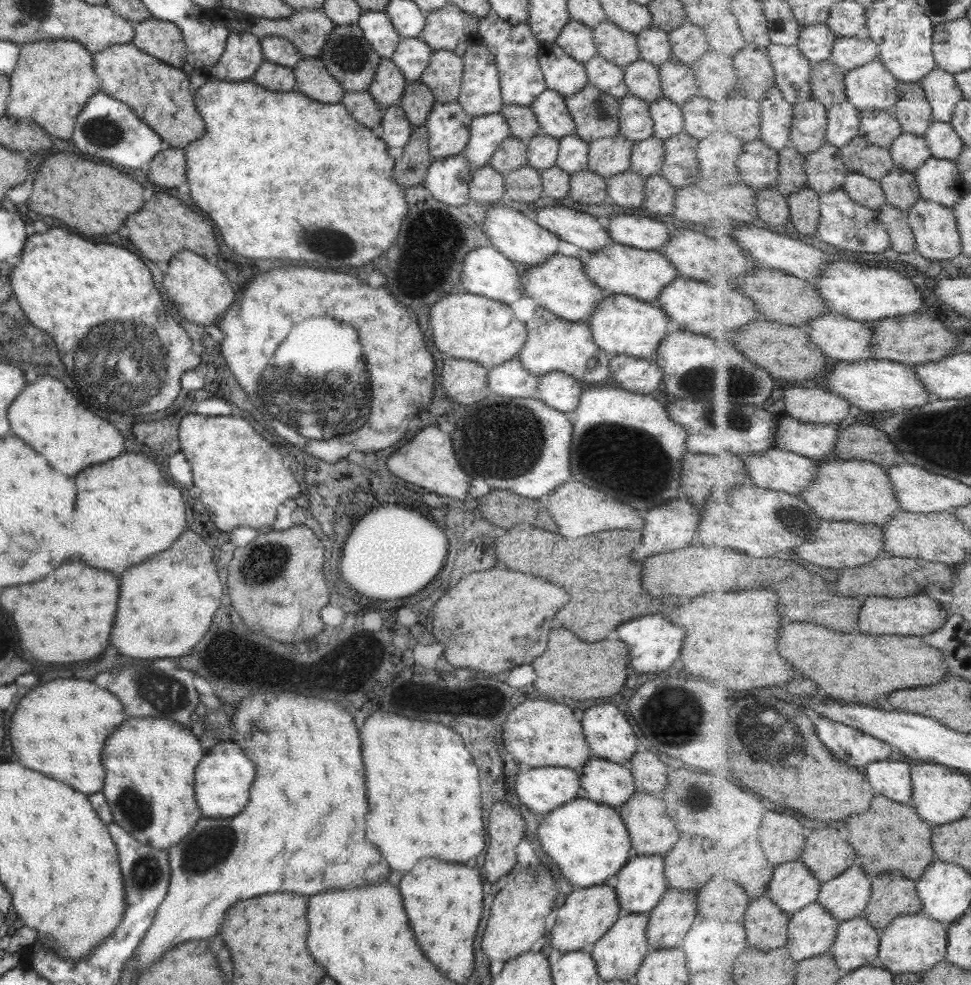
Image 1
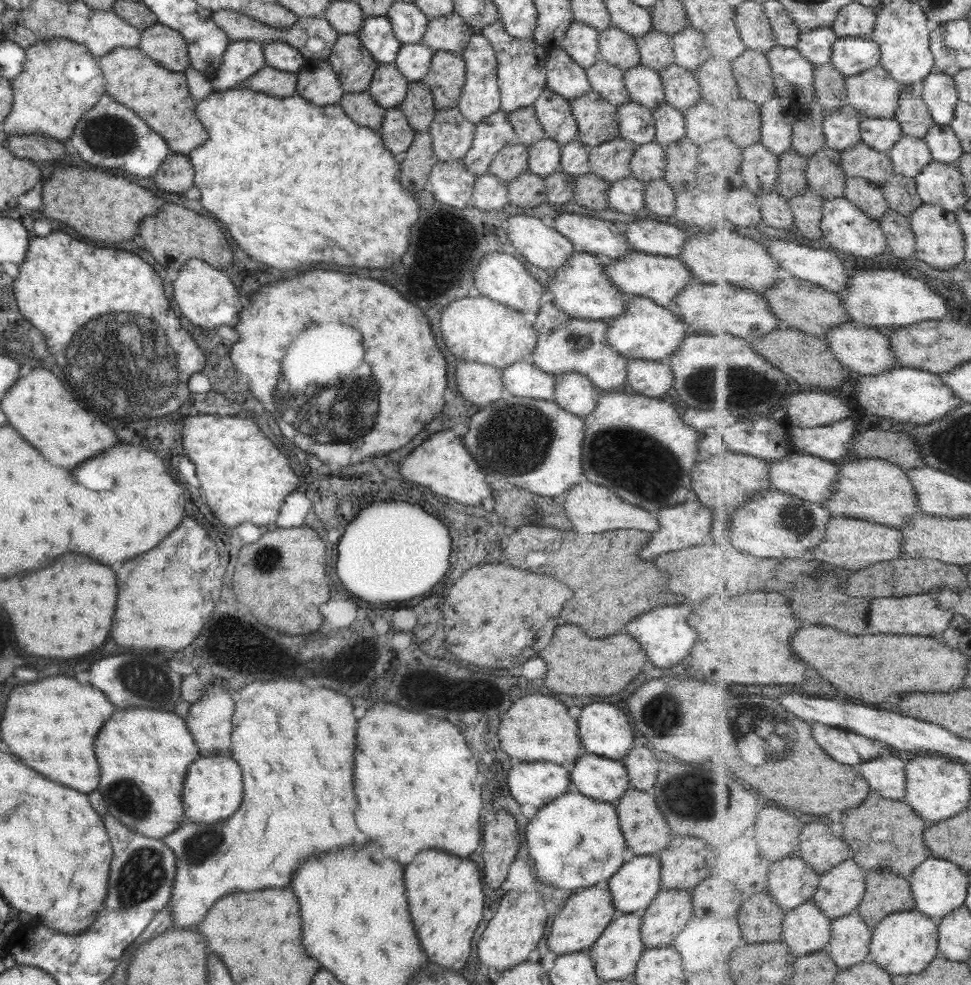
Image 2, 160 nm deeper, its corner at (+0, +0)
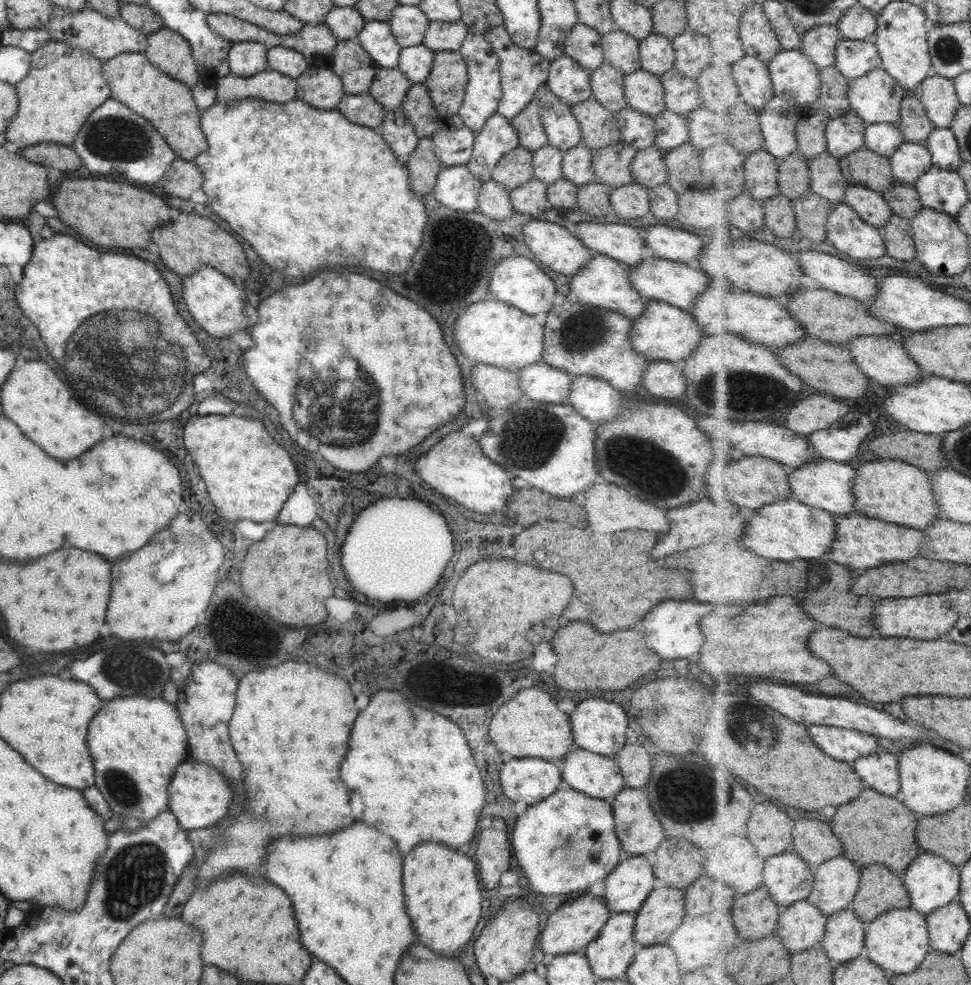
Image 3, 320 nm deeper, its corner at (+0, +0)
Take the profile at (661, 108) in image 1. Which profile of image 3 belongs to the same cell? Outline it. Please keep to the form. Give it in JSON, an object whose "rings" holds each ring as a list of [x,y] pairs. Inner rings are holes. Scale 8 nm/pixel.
{"rings":[[[663,109],[652,116],[654,124],[654,145],[664,152],[669,152],[688,141],[686,119],[682,115]]]}

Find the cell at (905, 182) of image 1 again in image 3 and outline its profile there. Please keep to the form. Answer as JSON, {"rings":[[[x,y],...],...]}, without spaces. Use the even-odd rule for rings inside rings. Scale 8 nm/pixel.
{"rings":[[[896,181],[893,186],[883,193],[895,215],[912,220],[924,206],[919,196],[919,191],[913,185]]]}

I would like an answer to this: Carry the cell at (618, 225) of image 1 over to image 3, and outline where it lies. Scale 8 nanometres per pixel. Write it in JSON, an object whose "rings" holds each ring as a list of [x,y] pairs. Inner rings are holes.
{"rings":[[[651,226],[642,228],[640,232],[650,255],[686,265],[697,264],[706,238],[706,234],[691,234],[687,230],[667,226]]]}

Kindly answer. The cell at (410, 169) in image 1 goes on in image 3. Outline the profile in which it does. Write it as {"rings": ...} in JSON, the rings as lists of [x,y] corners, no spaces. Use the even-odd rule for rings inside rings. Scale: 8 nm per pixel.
{"rings":[[[430,137],[418,139],[417,146],[404,163],[408,170],[408,186],[417,196],[431,192],[436,176],[443,168],[443,164],[434,155],[433,147]]]}

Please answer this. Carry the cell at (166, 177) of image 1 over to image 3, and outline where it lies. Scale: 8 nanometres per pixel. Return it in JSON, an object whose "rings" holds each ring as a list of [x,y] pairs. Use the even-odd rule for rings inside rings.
{"rings":[[[178,157],[166,168],[159,185],[169,196],[189,200],[189,196],[201,188],[203,175],[200,168],[193,162]]]}

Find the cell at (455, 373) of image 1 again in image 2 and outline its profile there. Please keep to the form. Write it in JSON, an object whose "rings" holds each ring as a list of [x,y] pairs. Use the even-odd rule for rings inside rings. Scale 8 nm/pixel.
{"rings":[[[473,361],[459,362],[455,368],[455,382],[459,392],[473,404],[491,404],[505,393],[502,369]]]}

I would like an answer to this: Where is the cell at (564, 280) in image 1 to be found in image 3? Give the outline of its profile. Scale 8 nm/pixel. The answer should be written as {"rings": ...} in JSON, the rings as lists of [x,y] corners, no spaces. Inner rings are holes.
{"rings":[[[592,254],[579,273],[575,273],[571,277],[568,299],[577,301],[581,305],[601,307],[607,311],[617,312],[629,320],[639,317],[649,301],[649,299],[644,299],[639,295],[627,280],[626,267],[611,260],[611,258],[607,258],[607,256],[598,254]]]}

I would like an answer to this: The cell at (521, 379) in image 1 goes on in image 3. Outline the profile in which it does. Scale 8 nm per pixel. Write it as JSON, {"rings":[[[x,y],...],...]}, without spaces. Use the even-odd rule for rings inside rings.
{"rings":[[[539,360],[517,374],[522,394],[532,401],[559,405],[567,403],[569,387],[574,379],[568,372]]]}

